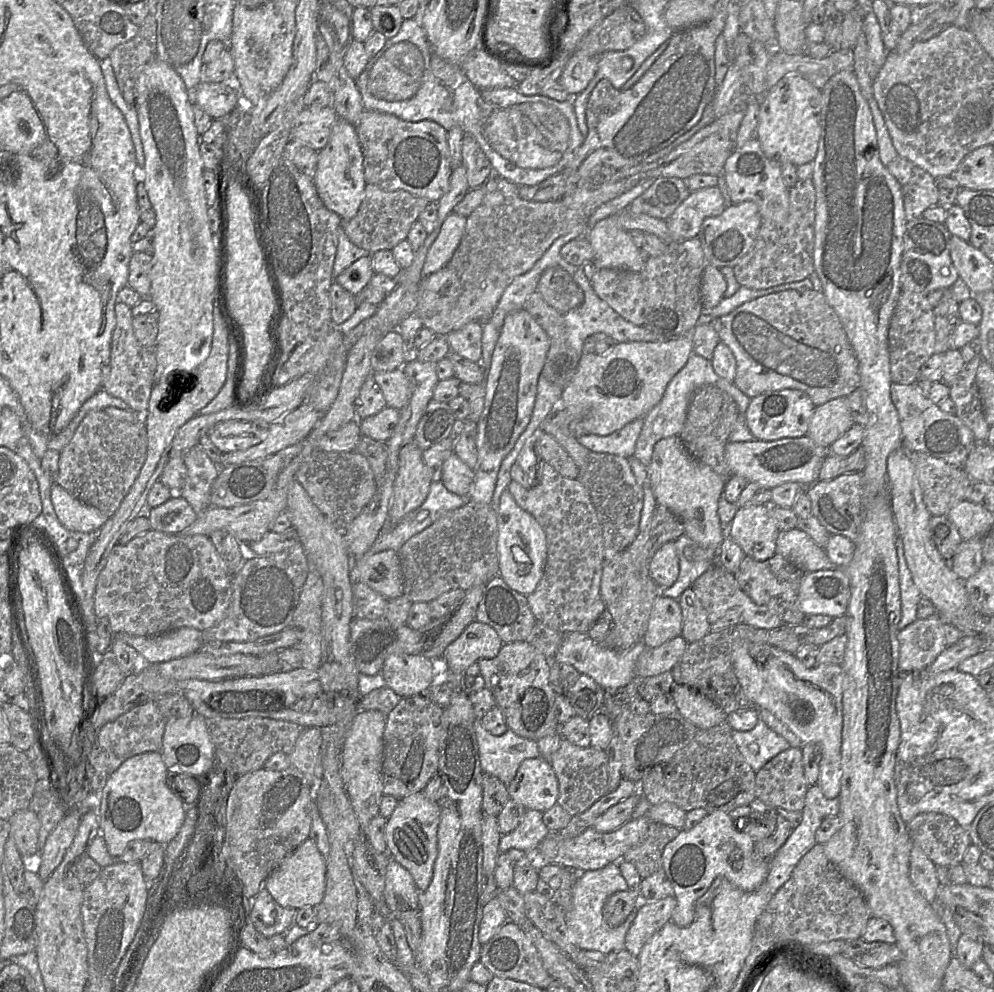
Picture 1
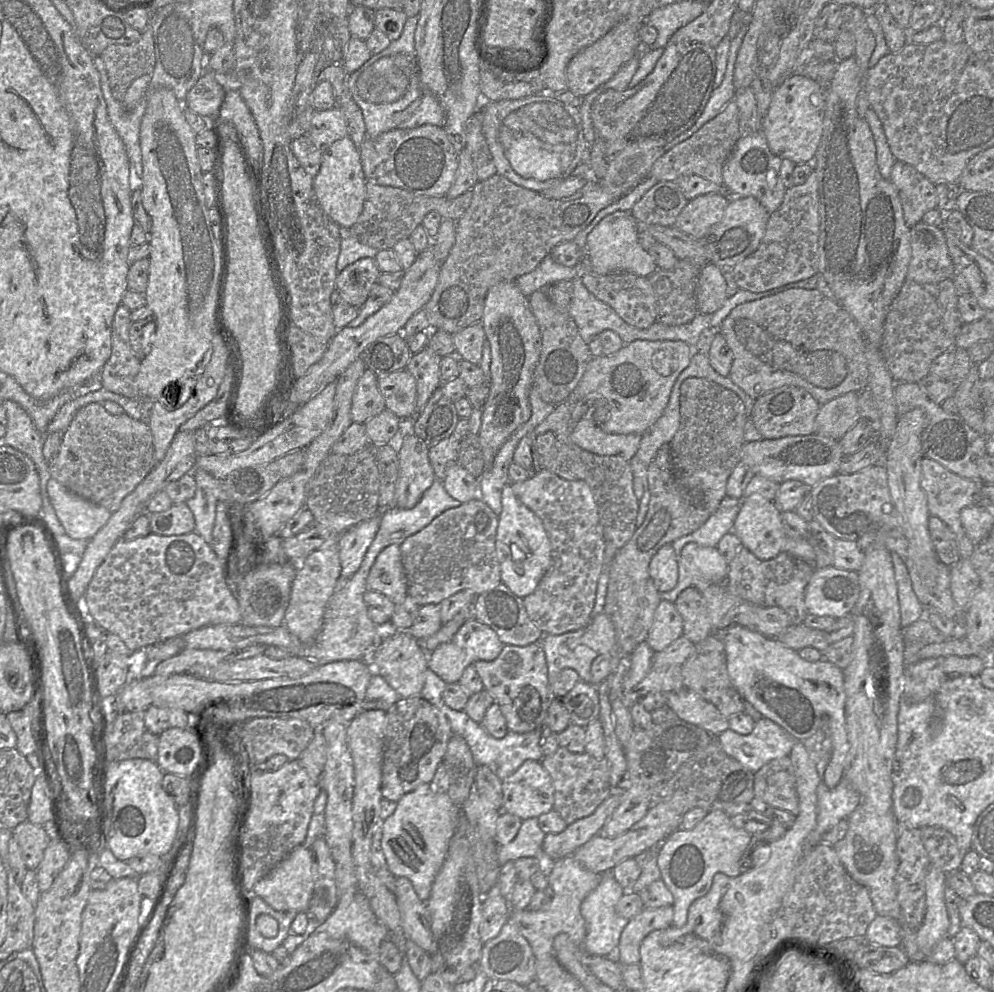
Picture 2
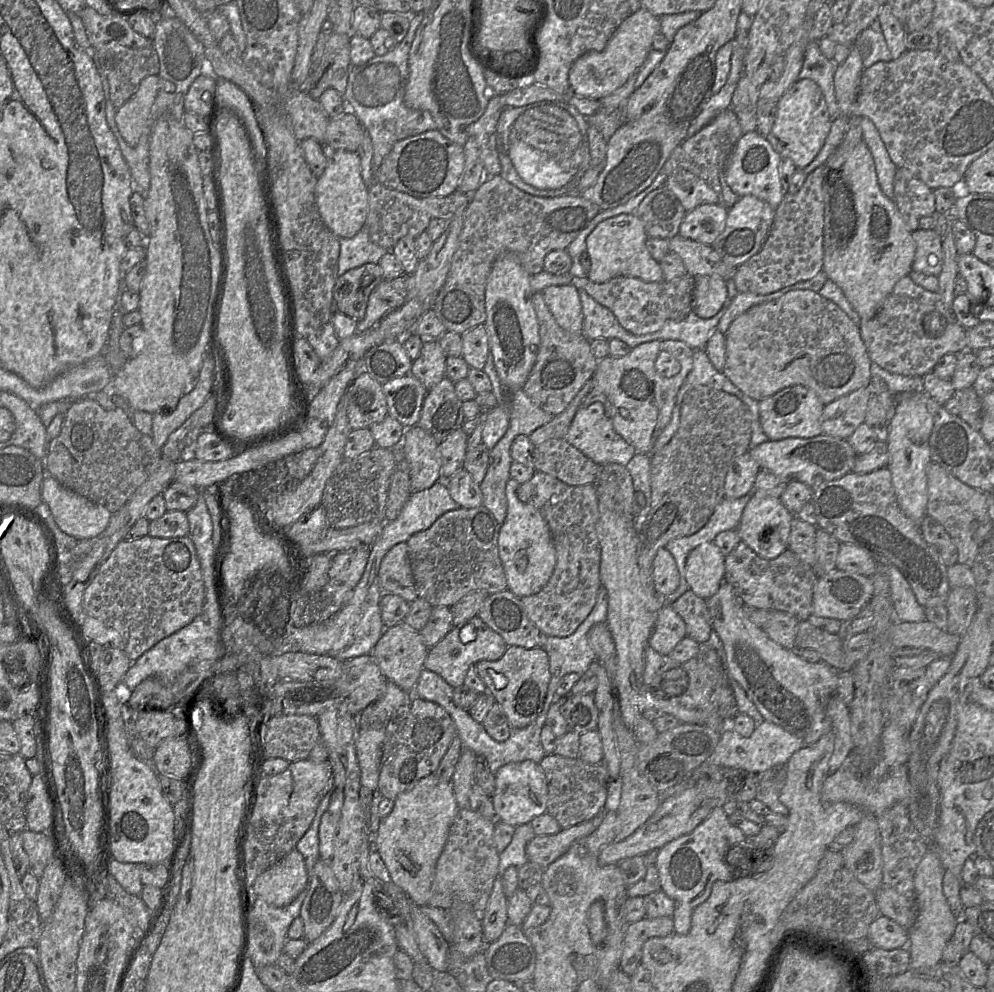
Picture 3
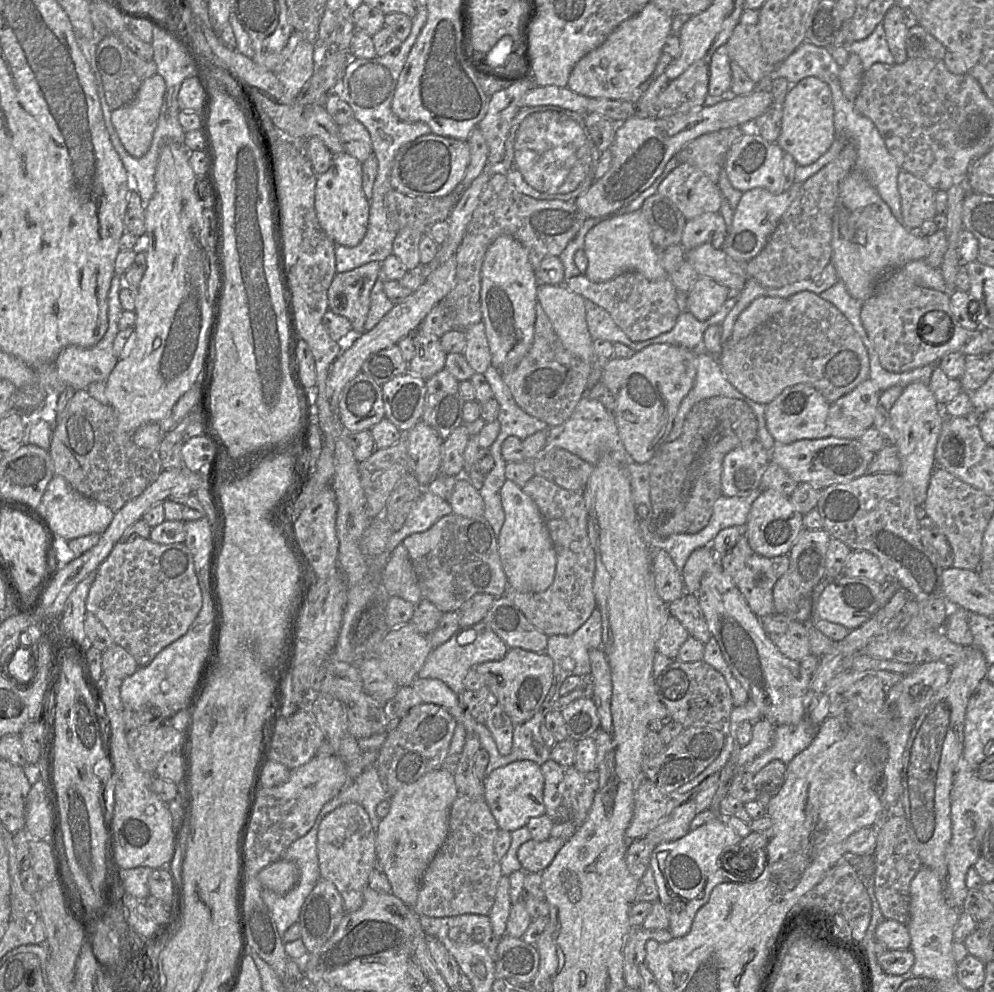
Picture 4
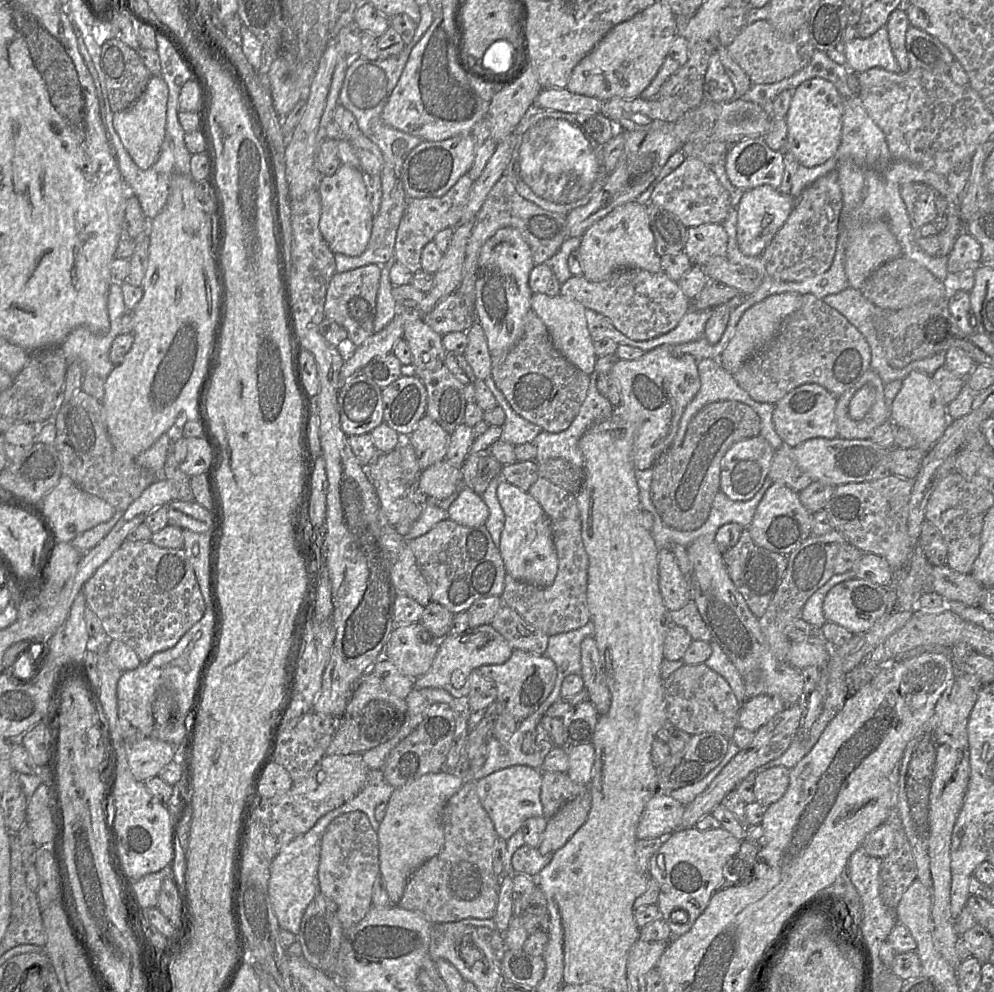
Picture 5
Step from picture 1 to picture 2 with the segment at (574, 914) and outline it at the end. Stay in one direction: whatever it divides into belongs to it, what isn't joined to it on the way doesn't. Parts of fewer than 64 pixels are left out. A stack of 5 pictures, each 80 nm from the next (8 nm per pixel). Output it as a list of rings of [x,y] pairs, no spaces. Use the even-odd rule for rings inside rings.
[[[611,871],[602,874],[600,883],[582,901],[580,912],[586,927],[582,949],[589,955],[613,957],[615,954],[621,932],[629,922],[629,919],[619,916],[615,911],[615,906],[623,894],[624,889],[617,882]]]

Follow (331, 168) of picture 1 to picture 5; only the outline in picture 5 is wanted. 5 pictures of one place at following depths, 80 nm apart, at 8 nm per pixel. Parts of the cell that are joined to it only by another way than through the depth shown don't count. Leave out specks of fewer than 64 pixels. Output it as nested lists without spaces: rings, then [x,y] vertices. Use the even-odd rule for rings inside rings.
[[[341,163],[333,175],[321,177],[318,192],[321,204],[319,229],[331,251],[348,256],[361,255],[368,245],[373,226],[373,215],[367,199],[364,172]]]

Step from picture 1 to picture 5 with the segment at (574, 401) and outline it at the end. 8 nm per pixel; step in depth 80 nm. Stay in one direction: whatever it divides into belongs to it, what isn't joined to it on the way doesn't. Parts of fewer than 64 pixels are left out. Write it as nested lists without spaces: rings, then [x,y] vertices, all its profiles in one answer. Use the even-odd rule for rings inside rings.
[[[659,346],[636,360],[618,359],[612,367],[609,375],[619,386],[621,394],[620,405],[615,408],[616,414],[635,425],[633,461],[637,470],[652,468],[657,459],[671,447],[686,406],[700,390],[697,363],[698,360],[691,355],[676,356],[672,346]]]

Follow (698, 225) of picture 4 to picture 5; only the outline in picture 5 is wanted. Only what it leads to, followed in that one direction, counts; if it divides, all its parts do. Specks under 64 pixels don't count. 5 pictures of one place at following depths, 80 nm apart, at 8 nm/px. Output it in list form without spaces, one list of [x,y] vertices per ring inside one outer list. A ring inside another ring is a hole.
[[[710,223],[688,228],[684,252],[694,266],[702,266],[712,256],[726,256],[727,233],[722,224]]]

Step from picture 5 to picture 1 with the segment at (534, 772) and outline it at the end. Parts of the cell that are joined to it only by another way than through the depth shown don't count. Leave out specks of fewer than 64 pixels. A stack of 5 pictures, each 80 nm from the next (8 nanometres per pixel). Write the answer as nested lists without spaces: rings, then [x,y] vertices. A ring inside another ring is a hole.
[[[541,756],[525,759],[507,785],[507,790],[509,799],[526,810],[544,813],[557,803],[558,779],[547,759]]]

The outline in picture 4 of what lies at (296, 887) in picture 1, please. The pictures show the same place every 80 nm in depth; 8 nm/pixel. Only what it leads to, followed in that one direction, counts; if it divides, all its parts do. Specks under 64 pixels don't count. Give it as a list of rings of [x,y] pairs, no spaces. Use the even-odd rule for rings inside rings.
[[[279,859],[261,870],[257,878],[263,888],[285,894],[298,882],[299,869],[295,863]]]

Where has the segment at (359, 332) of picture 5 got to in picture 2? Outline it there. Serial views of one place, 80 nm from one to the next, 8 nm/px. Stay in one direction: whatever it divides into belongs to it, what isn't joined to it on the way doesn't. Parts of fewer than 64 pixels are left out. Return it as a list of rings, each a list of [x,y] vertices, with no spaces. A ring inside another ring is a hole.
[[[361,258],[336,277],[336,289],[350,305],[361,308],[381,274],[374,258]]]

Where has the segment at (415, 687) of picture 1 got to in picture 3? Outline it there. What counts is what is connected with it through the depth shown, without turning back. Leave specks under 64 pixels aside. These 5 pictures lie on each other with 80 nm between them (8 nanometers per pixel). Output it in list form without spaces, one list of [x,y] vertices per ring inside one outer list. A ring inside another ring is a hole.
[[[400,623],[384,629],[371,655],[388,681],[414,692],[428,651],[419,632]]]

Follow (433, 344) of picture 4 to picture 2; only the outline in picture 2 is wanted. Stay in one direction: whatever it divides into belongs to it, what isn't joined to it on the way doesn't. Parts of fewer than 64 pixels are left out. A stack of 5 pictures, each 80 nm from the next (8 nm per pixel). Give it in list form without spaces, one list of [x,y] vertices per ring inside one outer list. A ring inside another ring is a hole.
[[[425,347],[419,353],[413,354],[406,366],[406,370],[413,375],[417,383],[417,412],[424,408],[434,391],[442,383],[441,358],[433,350]]]

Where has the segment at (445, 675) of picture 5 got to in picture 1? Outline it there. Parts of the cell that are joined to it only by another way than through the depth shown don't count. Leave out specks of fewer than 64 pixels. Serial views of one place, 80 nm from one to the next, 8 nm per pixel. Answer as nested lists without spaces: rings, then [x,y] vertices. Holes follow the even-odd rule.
[[[475,620],[446,647],[442,658],[448,671],[458,676],[480,659],[495,658],[503,644],[493,627]]]

